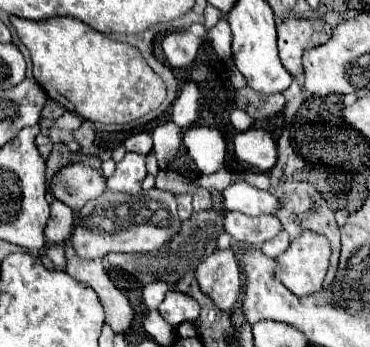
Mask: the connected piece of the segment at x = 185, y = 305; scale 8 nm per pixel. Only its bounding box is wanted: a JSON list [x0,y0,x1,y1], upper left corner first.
[158,290,200,326]

